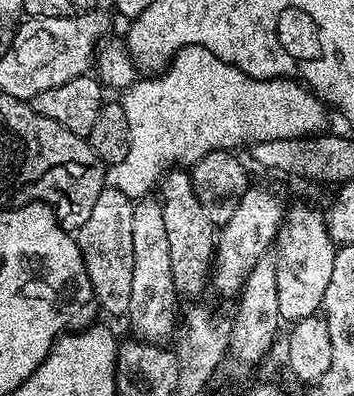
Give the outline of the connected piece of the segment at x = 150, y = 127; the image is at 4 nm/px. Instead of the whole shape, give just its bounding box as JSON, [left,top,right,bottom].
[108,46,327,189]

